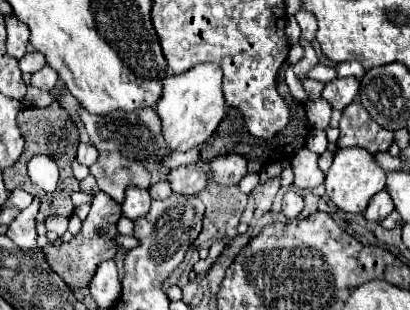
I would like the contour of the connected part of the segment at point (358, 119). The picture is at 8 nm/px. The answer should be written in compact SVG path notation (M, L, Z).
M353 100L343 110L339 130L341 130L341 136L337 140L339 148L361 146L374 154L386 152L394 142L394 132L385 130L377 122L373 122L373 118L367 114L367 110L357 100Z

